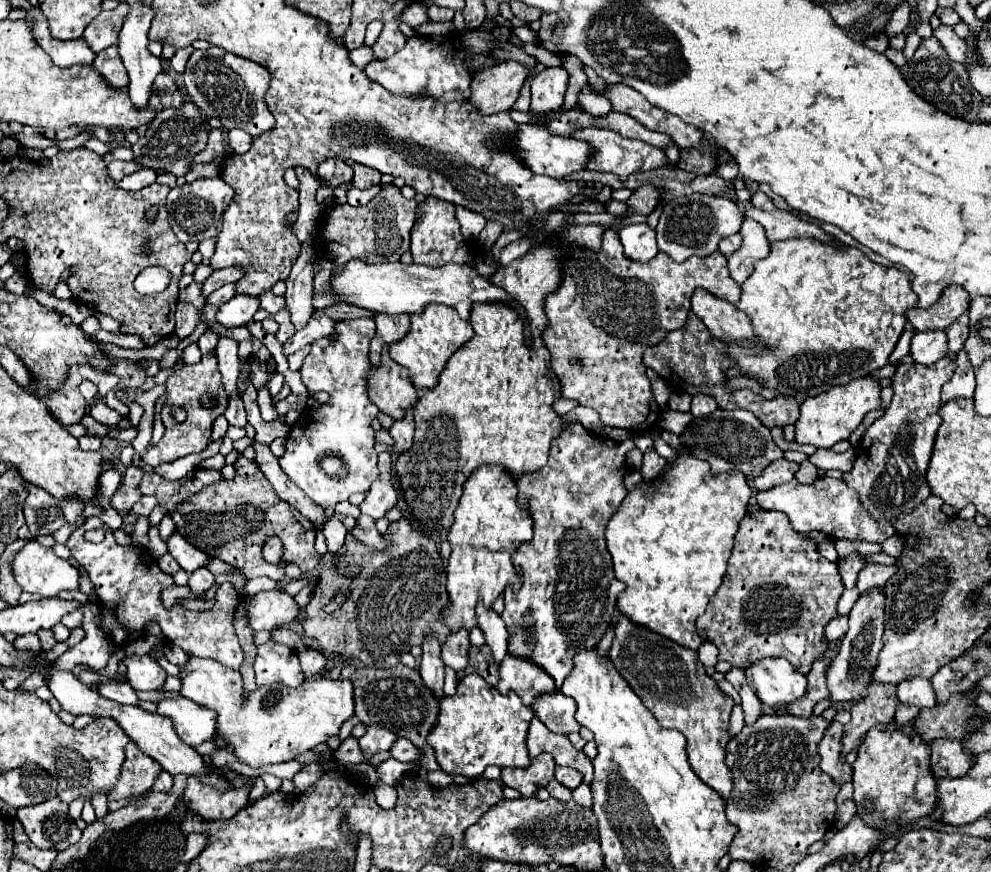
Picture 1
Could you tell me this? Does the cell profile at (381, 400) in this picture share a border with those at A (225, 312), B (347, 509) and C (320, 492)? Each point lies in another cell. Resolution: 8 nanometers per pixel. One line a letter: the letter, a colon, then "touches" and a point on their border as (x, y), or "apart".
A: apart
B: apart
C: touches (369, 378)

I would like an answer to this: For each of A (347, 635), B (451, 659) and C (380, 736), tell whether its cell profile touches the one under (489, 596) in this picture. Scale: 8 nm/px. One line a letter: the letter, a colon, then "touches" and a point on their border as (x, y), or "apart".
A: touches (447, 598)
B: touches (461, 627)
C: apart

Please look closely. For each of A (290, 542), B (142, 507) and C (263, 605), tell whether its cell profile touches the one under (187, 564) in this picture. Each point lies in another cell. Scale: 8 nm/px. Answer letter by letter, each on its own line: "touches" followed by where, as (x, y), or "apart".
A: touches (193, 545)
B: apart
C: apart

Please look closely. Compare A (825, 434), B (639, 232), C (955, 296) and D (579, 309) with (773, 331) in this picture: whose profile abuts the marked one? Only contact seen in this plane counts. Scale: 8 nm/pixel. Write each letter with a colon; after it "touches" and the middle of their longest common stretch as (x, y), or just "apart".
A: touches (840, 384)
B: apart
C: touches (906, 316)
D: touches (740, 295)

